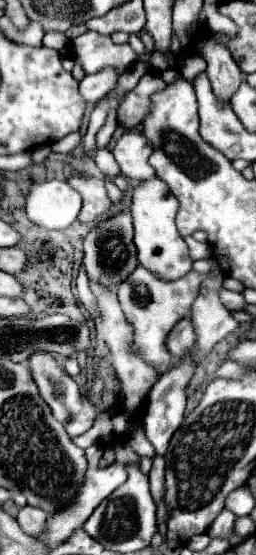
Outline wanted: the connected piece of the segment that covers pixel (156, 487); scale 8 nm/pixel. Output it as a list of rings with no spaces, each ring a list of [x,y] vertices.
[[[156,457],[150,471],[150,491],[154,503],[164,503],[164,459]]]

